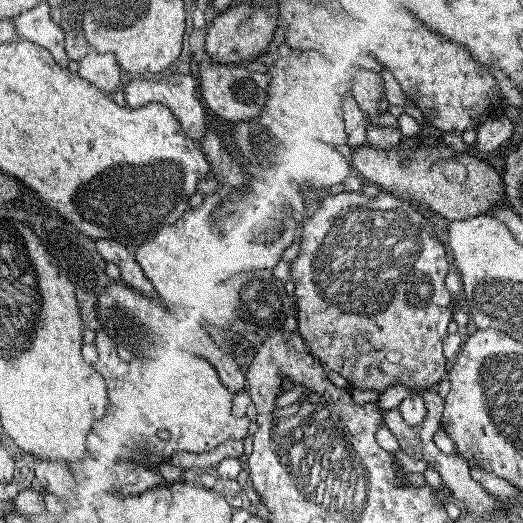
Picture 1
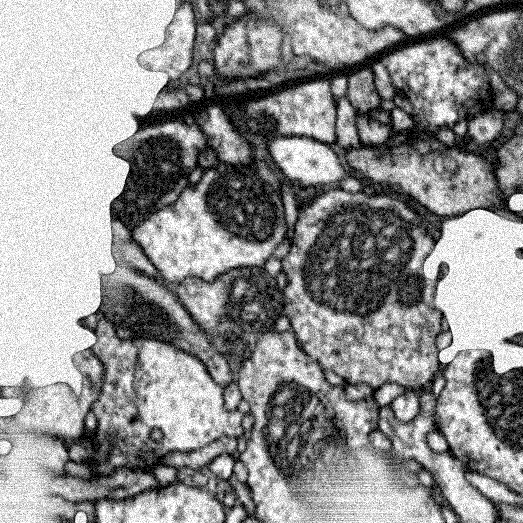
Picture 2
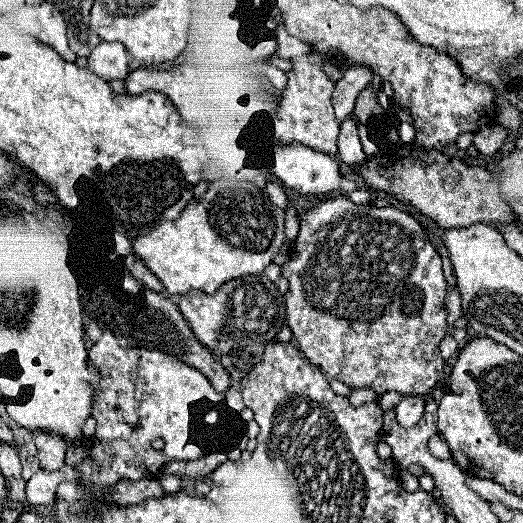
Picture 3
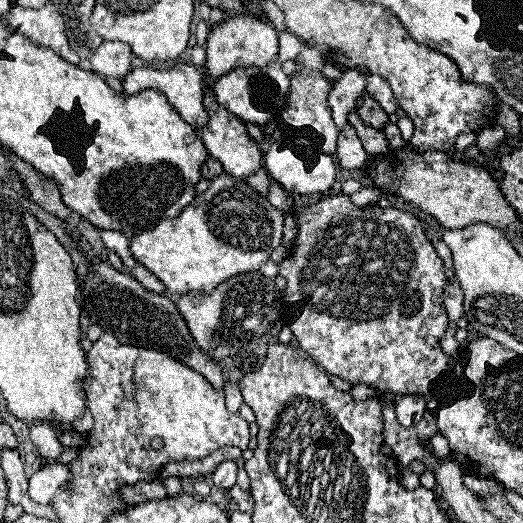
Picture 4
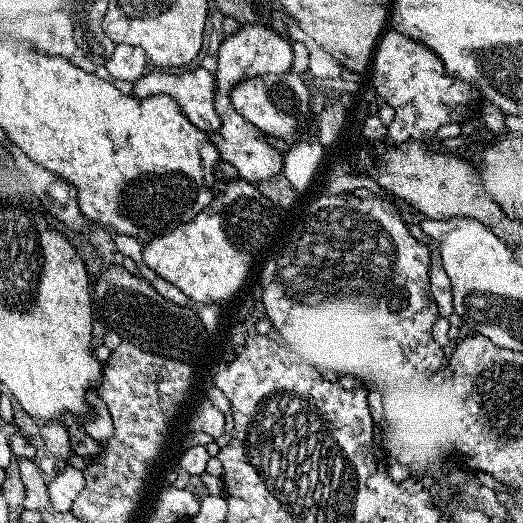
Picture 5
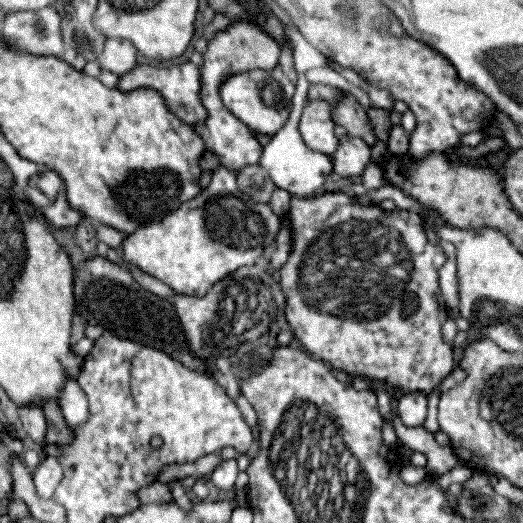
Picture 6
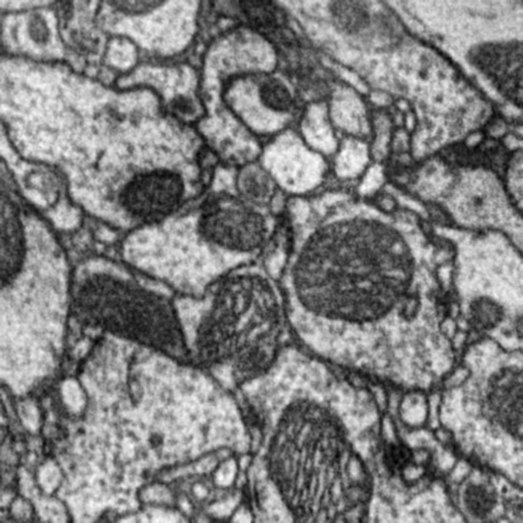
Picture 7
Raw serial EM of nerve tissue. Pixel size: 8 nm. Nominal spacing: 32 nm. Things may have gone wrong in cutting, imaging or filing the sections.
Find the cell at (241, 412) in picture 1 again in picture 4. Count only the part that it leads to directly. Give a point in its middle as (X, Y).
(234, 399)

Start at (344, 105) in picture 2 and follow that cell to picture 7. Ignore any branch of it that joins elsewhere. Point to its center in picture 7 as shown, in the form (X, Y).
(355, 154)

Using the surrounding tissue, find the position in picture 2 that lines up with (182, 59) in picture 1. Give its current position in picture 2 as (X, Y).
(192, 70)

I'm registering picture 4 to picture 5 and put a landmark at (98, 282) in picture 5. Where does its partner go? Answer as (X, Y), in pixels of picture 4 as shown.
(83, 275)

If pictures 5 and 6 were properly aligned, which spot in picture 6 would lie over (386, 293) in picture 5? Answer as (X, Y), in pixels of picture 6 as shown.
(400, 299)

